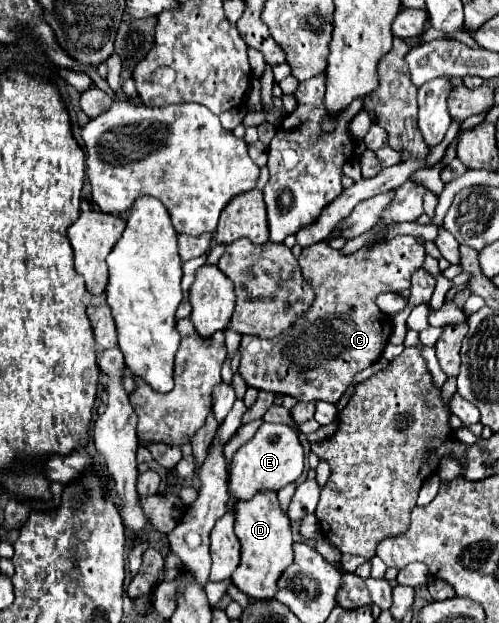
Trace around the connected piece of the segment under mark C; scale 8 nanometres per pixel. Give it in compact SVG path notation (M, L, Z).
M401 235L343 255L339 249L333 249L329 241L331 237L303 247L299 255L303 275L317 291L311 311L299 317L295 327L279 335L279 339L241 337L239 375L249 387L295 395L299 401L323 399L335 403L353 383L355 375L381 357L393 329L393 319L377 307L375 299L387 291L409 289L411 273L423 265L425 247L415 237Z

